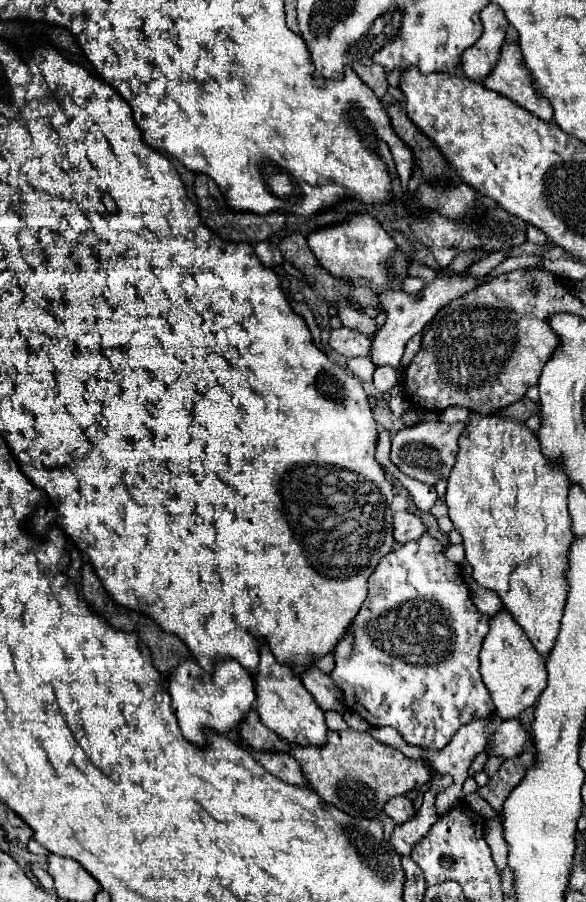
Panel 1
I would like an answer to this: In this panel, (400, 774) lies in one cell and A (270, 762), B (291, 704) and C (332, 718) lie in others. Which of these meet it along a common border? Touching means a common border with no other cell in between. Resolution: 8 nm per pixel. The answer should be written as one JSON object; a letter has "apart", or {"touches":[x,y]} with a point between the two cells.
{"A":{"touches":[301,768]},"B":{"touches":[313,745]},"C":{"touches":[338,731]}}

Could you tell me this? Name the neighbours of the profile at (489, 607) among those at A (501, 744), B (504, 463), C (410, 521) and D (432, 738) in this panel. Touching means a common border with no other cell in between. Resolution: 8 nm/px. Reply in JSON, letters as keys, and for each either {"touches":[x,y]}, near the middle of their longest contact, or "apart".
{"A":"apart","B":{"touches":[490,590]},"C":"apart","D":{"touches":[475,604]}}

